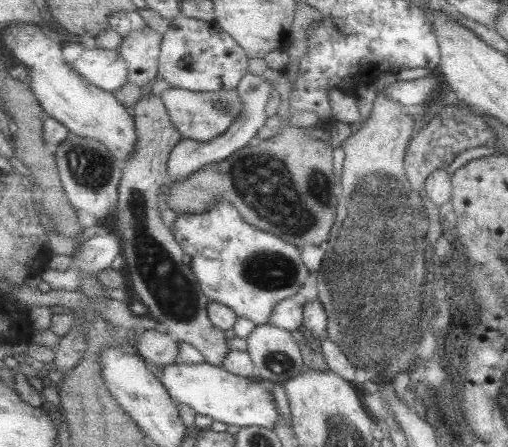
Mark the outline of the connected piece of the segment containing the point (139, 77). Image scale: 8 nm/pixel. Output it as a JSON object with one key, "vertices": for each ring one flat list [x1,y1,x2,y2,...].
{"vertices":[[146,26,123,36,119,51,129,65,129,83,144,87,158,75,159,47,162,35]]}

